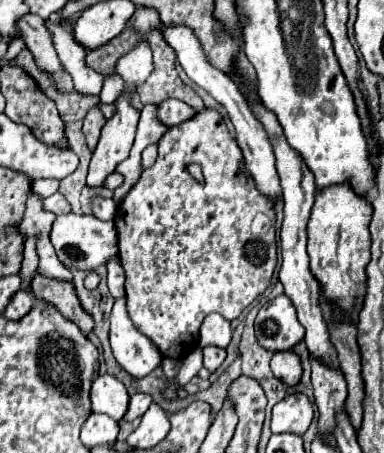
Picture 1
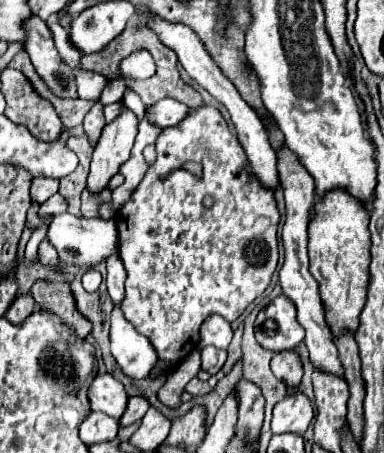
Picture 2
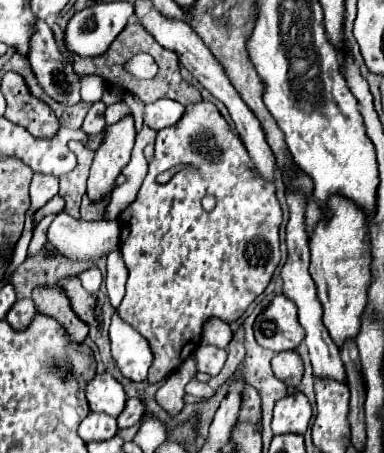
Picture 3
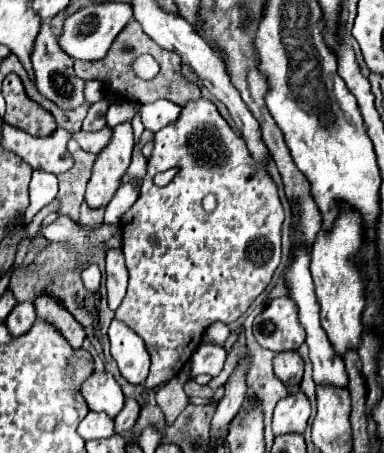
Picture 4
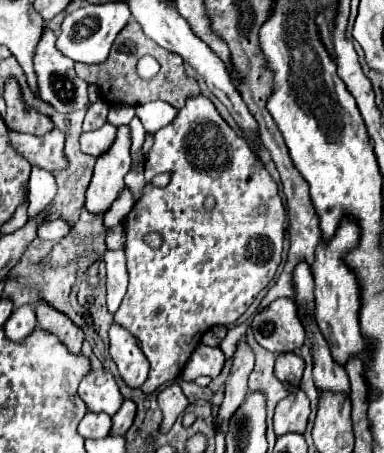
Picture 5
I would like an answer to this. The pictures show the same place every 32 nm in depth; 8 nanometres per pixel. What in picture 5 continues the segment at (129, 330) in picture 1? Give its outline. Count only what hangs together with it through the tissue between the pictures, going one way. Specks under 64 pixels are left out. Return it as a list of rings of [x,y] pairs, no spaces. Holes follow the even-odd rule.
[[[120,324],[110,326],[110,356],[118,366],[120,376],[132,388],[144,384],[148,376],[148,358],[144,356],[140,342]]]

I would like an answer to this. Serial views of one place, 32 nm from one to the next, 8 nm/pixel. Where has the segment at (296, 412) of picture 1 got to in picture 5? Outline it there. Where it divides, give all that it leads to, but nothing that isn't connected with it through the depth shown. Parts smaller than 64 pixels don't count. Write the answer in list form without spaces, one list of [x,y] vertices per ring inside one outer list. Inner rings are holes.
[[[302,390],[286,396],[284,400],[278,402],[274,410],[274,432],[276,436],[288,434],[288,432],[298,432],[302,434],[306,430],[310,416],[310,400]]]

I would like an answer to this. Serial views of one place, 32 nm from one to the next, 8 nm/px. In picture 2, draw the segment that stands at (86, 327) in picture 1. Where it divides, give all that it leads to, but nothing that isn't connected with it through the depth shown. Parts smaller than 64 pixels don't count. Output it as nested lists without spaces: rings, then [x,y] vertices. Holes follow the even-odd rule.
[[[36,280],[32,286],[32,298],[46,310],[52,310],[58,314],[66,324],[76,328],[78,336],[88,336],[92,330],[92,322],[76,308],[72,290],[68,288],[68,282],[48,282],[48,280]]]

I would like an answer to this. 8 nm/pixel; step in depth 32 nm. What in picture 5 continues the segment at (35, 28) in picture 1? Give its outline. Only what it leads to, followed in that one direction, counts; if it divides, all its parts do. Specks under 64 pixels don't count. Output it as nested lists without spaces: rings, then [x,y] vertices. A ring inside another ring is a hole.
[[[44,26],[44,36],[40,38],[40,44],[36,46],[34,70],[38,76],[38,94],[42,96],[42,100],[50,102],[58,112],[80,110],[88,104],[88,92],[86,92],[88,84],[84,80],[76,78],[74,62],[68,60],[64,54],[60,54],[60,50],[56,48],[56,36],[48,26]]]

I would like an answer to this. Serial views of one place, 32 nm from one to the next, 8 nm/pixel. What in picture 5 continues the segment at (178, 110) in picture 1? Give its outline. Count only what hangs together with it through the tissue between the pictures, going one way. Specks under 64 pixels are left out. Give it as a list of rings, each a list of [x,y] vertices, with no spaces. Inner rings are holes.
[[[160,100],[160,102],[150,102],[150,104],[136,108],[136,114],[138,114],[140,122],[144,124],[146,132],[154,134],[178,116],[178,108],[172,108],[172,104],[164,104]]]

